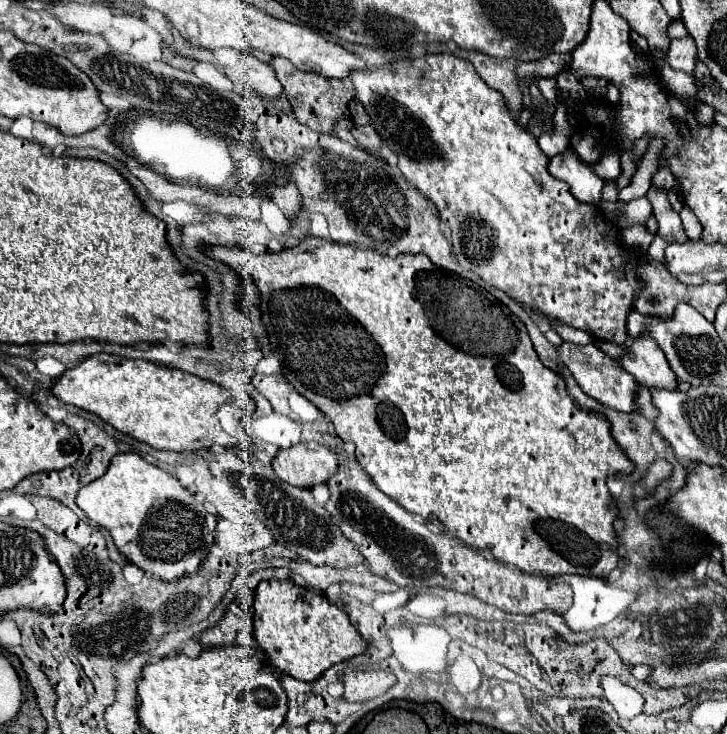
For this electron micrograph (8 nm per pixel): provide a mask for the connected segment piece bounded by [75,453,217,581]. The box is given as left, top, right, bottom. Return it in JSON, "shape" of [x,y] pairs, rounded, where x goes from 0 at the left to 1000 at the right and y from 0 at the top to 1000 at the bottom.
{"shape":[[[161,617],[161,623],[155,623],[155,628],[153,628],[147,644],[144,644],[142,650],[125,655],[122,661],[117,661],[117,663],[106,672],[103,685],[117,696],[117,702],[120,702],[125,710],[131,710],[133,715],[142,715],[142,718],[153,726],[153,732],[155,732],[155,737],[158,737],[164,753],[169,753],[169,756],[175,759],[175,764],[186,767],[186,770],[194,772],[199,781],[205,781],[205,783],[210,783],[210,786],[216,786],[216,789],[224,789],[224,792],[238,792],[238,789],[243,789],[243,786],[268,781],[268,778],[271,778],[271,767],[279,764],[285,748],[293,743],[293,726],[296,726],[298,704],[290,702],[290,699],[279,691],[279,685],[274,685],[274,683],[268,680],[268,674],[260,672],[260,669],[246,658],[246,653],[243,653],[241,647],[235,647],[235,644],[230,644],[230,642],[224,642],[224,639],[208,634],[208,631],[202,631],[202,628],[199,628],[194,620],[188,620],[188,617]]]}

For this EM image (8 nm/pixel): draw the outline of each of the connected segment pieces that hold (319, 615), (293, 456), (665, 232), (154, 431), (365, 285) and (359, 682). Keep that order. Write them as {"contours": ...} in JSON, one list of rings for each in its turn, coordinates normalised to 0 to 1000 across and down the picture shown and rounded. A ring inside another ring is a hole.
{"contours":[[[[373,789],[356,794],[351,808],[351,868],[356,881],[370,892],[373,909],[422,931],[442,922],[444,914],[450,914],[455,906],[497,892],[505,884],[505,873],[483,851],[477,835],[469,827],[458,824],[444,808],[411,800],[398,789],[395,792]]],[[[411,604],[389,612],[376,625],[381,650],[406,663],[431,663],[450,658],[466,639],[464,620],[442,604]]],[[[895,255],[890,260],[890,266],[893,266],[893,274],[898,279],[898,293],[906,301],[906,317],[909,317],[909,323],[920,326],[923,331],[942,331],[948,323],[942,320],[942,312],[937,307],[934,290],[928,290],[923,285],[923,279],[920,279],[917,257]]],[[[147,481],[125,484],[87,508],[70,533],[84,546],[136,565],[161,587],[205,604],[213,612],[276,614],[293,606],[323,609],[331,604],[298,571],[301,554],[323,544],[320,535],[298,522],[208,492],[183,492]]],[[[422,323],[411,334],[395,337],[384,345],[367,342],[351,347],[330,337],[287,337],[285,347],[307,356],[331,375],[345,375],[351,380],[359,399],[359,435],[370,451],[376,478],[389,489],[392,516],[458,574],[461,587],[472,601],[488,604],[491,628],[530,674],[541,677],[541,683],[552,685],[560,696],[579,702],[585,713],[596,713],[612,729],[629,732],[662,751],[681,748],[684,764],[708,770],[722,781],[744,783],[750,789],[766,783],[835,786],[851,770],[851,734],[846,723],[851,693],[835,666],[835,650],[871,644],[871,628],[865,628],[860,614],[849,601],[843,601],[835,568],[791,554],[774,514],[741,492],[719,437],[670,394],[620,369],[604,366],[587,347],[546,347],[541,353],[519,342],[486,339],[436,323]]],[[[480,911],[475,917],[475,944],[477,955],[502,955],[527,947],[532,939],[543,933],[543,920],[538,914],[524,911]]]]}

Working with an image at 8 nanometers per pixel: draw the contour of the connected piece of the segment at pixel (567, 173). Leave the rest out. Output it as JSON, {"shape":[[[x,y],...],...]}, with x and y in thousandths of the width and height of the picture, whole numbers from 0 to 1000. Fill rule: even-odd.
{"shape":[[[780,200],[777,208],[763,211],[755,222],[755,233],[761,241],[783,249],[791,271],[796,271],[802,277],[824,279],[829,244],[821,241],[816,236],[816,230],[810,230],[805,222],[796,219],[788,200]]]}

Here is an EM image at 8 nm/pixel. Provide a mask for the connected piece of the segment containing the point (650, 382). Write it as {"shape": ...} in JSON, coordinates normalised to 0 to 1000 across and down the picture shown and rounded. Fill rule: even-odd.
{"shape":[[[884,456],[868,473],[860,473],[854,497],[862,508],[873,514],[882,527],[931,530],[934,525],[926,503],[920,503],[912,478],[893,456]]]}

